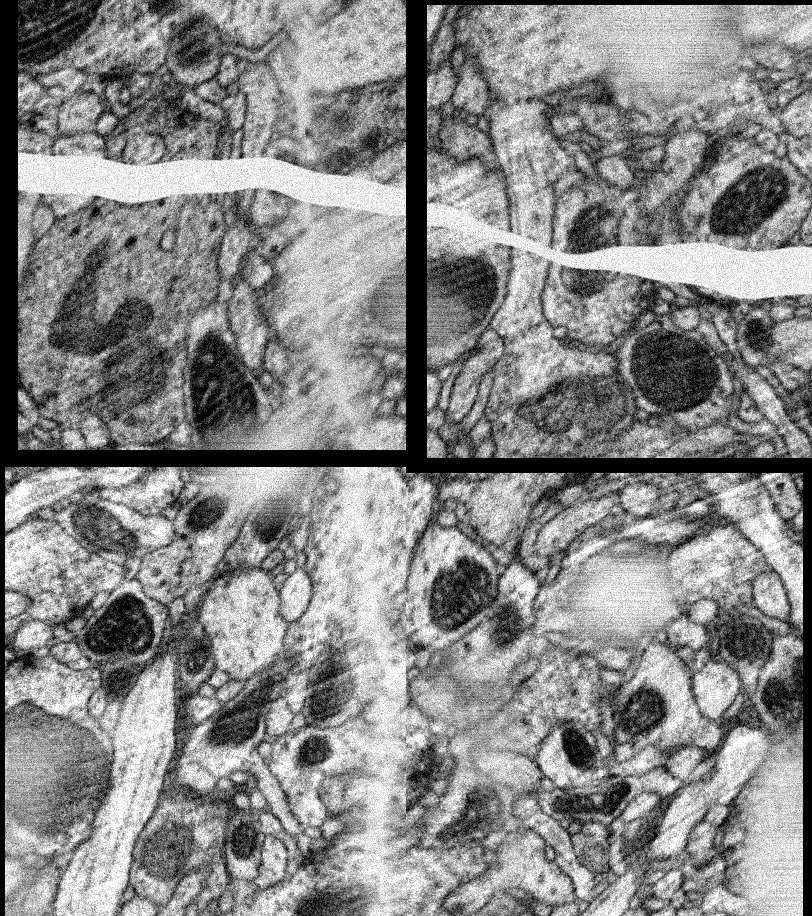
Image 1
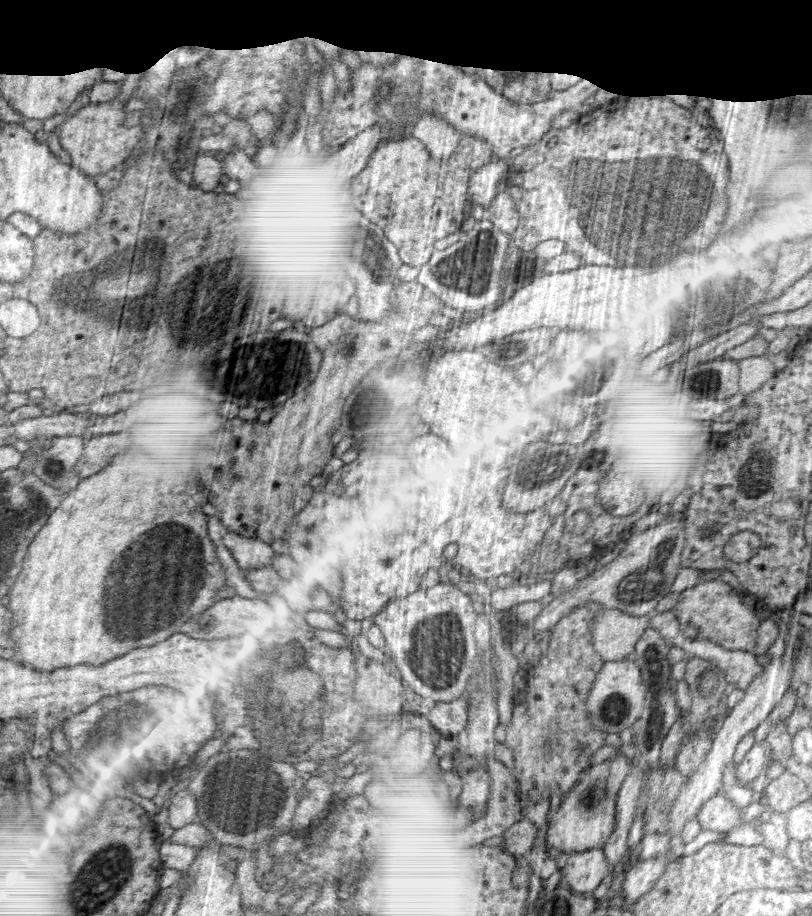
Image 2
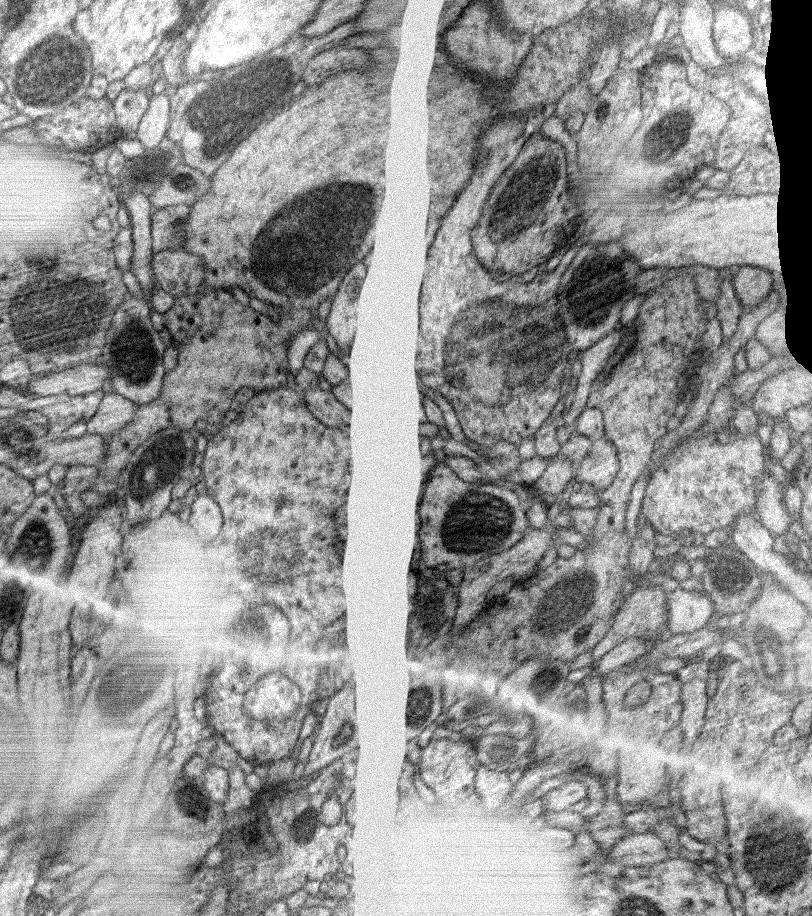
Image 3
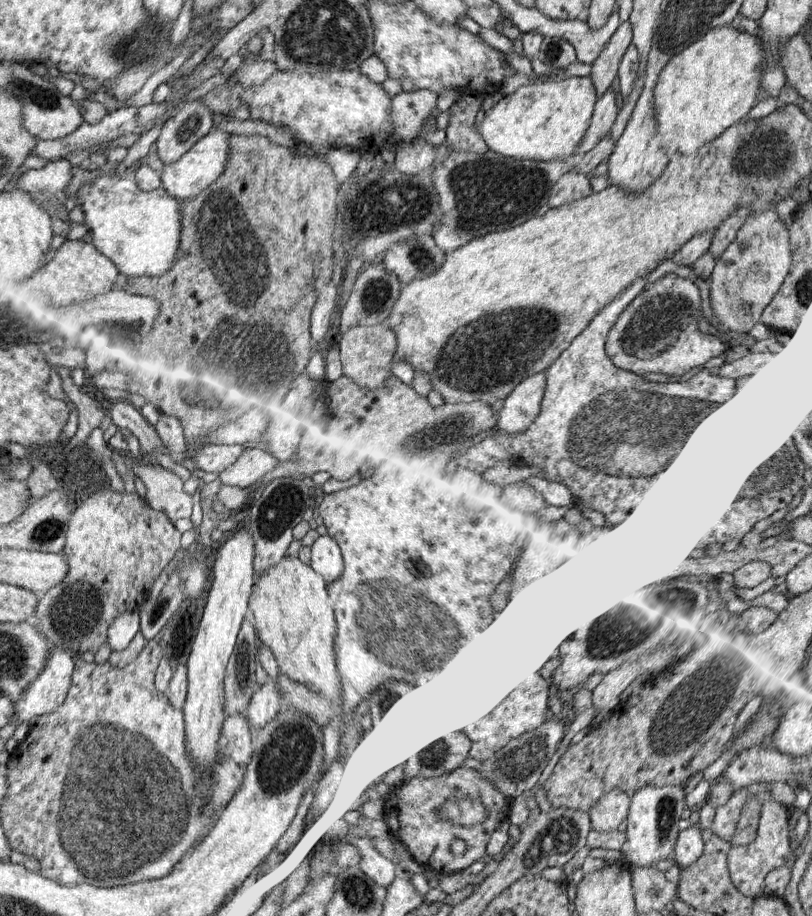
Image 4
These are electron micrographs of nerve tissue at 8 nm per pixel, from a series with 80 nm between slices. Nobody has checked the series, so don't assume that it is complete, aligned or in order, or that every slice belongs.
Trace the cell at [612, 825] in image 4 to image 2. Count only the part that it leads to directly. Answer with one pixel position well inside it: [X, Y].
[616, 635]

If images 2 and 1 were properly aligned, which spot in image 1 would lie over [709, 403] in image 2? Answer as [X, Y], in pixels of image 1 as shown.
[270, 853]

